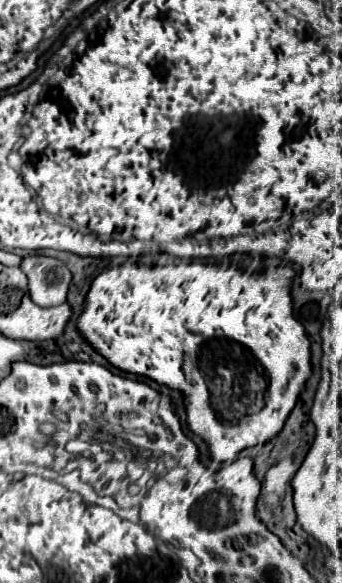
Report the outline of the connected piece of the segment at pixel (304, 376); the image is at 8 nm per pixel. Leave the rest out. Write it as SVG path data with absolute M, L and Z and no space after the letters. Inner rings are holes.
M179 263L167 267L121 265L115 269L107 269L93 279L91 289L87 293L85 309L77 319L77 329L111 365L127 373L151 377L167 387L183 391L187 397L189 427L195 433L203 435L203 439L209 443L209 451L215 461L233 461L233 457L237 457L245 447L265 443L283 429L289 411L295 407L303 385L311 375L309 339L305 335L303 325L293 317L291 311L291 279L293 269L289 267L275 267L259 275L251 275L235 267L203 263ZM185 353L189 353L189 359L195 367L195 371L191 371L191 379L183 369ZM221 367L233 371L233 391L235 387L243 387L243 371L261 371L259 375L267 379L263 409L251 415L243 415L235 423L221 423L211 407L211 393L215 393L211 391L211 387L223 389L223 381L215 373Z

